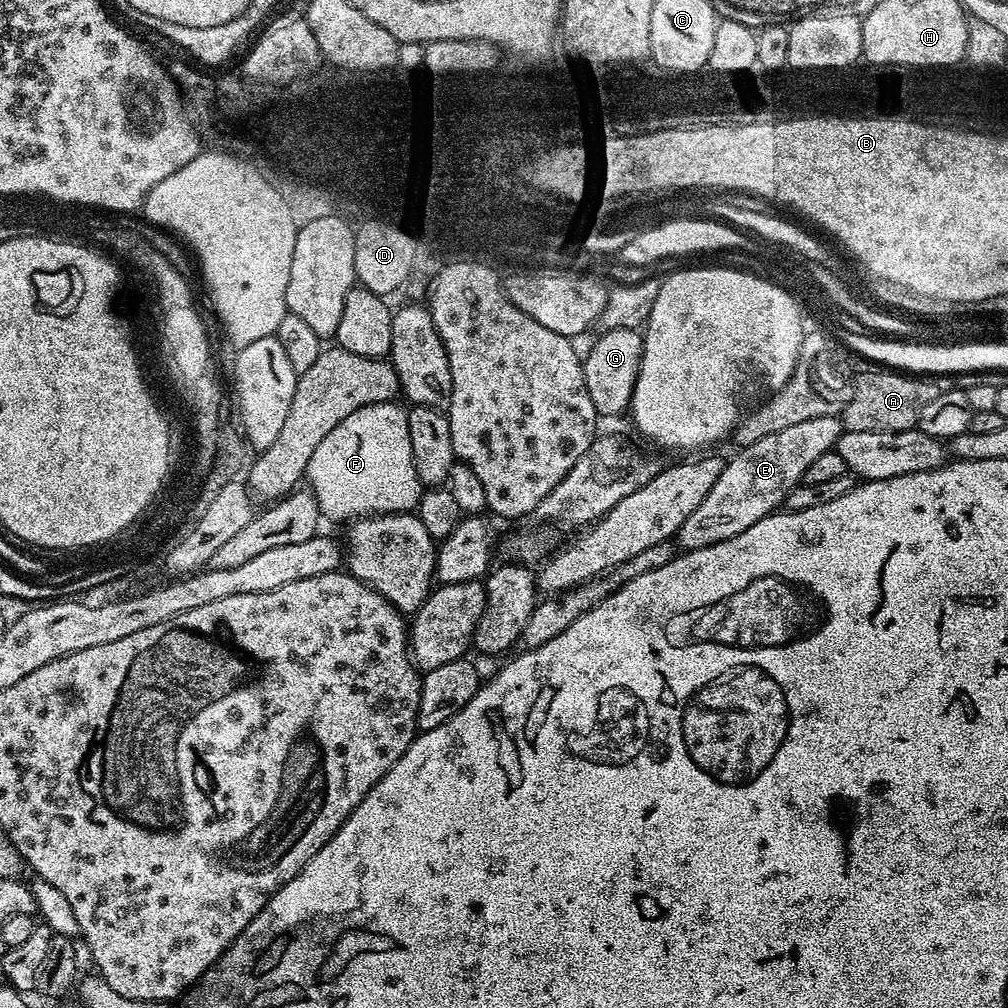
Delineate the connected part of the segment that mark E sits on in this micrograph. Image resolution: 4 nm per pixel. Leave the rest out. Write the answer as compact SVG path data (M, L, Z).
M840 416L810 418L786 430L778 430L778 434L766 434L766 438L754 442L754 446L739 449L735 453L737 456L725 463L710 494L702 498L702 506L682 522L678 533L679 547L693 552L714 546L742 534L742 530L754 526L754 522L772 515L783 505L788 491L803 481L807 468L820 455L835 449L841 431Z

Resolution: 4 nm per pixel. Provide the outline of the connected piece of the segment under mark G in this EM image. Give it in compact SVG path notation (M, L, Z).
M604 328L582 356L586 390L597 417L620 416L629 411L644 349L643 335L635 328Z

